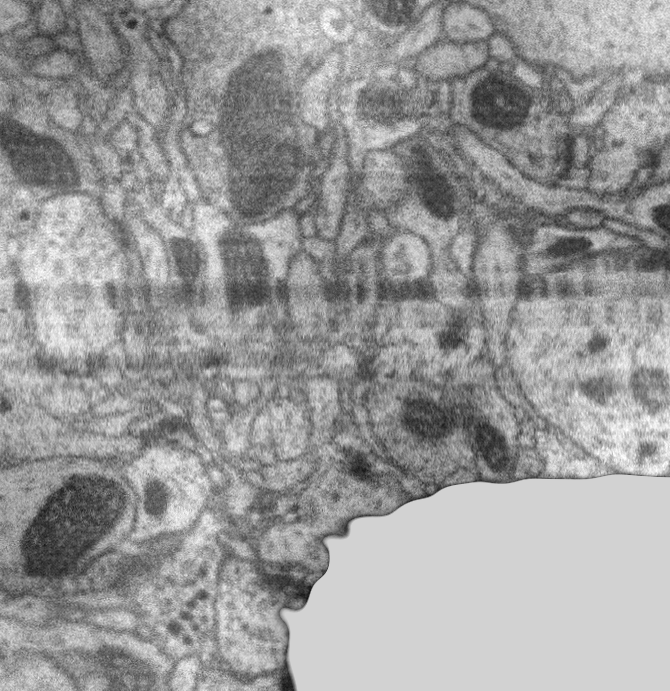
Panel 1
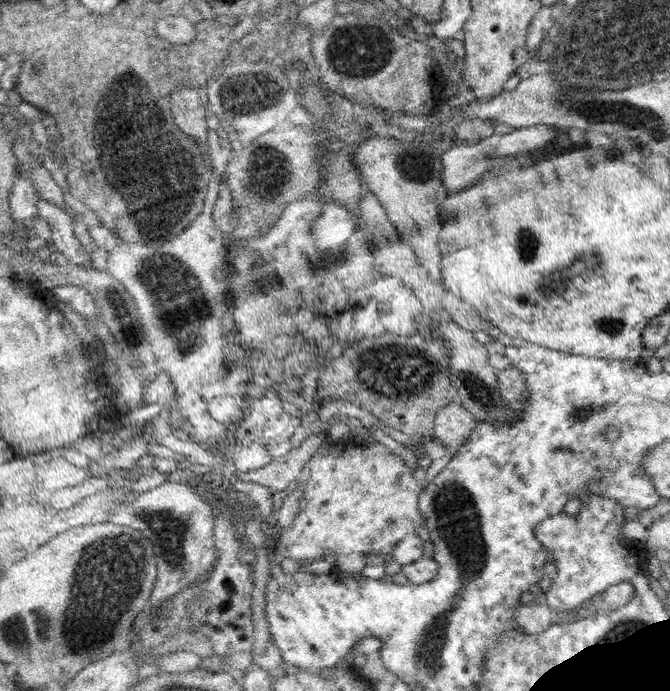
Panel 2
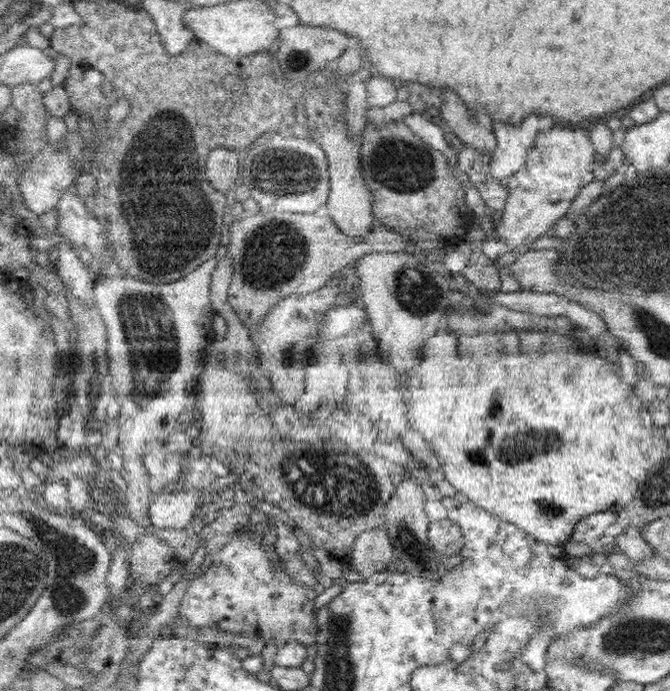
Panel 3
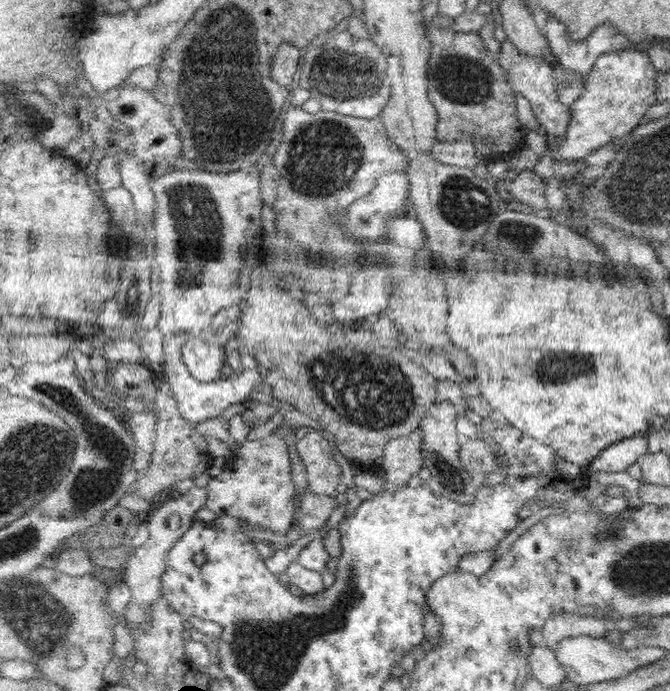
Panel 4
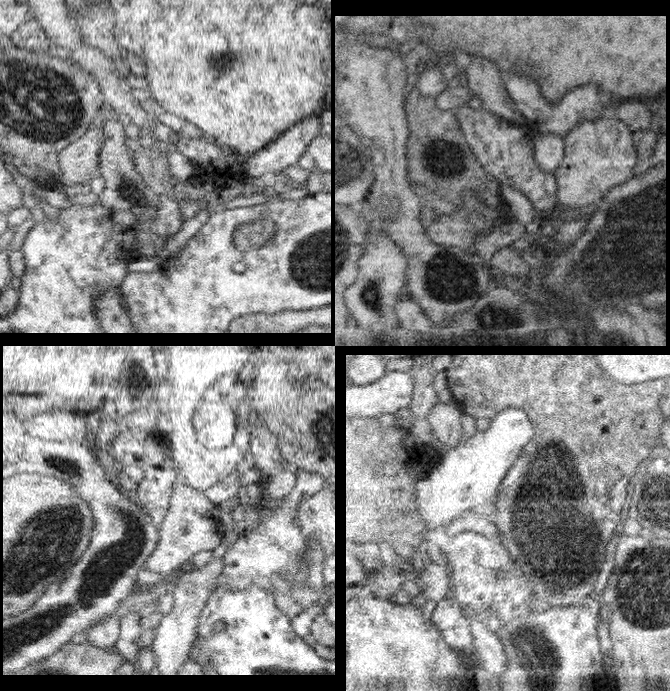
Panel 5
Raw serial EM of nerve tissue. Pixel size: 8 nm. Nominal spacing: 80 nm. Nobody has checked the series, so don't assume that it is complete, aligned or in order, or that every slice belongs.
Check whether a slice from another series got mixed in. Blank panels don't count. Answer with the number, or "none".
none

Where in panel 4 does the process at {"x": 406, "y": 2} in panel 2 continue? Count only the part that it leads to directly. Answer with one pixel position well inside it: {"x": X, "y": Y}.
{"x": 517, "y": 20}

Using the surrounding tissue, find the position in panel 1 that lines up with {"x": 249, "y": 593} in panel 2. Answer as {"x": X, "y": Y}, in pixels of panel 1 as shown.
{"x": 213, "y": 576}

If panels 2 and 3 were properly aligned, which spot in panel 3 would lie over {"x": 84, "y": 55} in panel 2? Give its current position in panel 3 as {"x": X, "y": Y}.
{"x": 141, "y": 82}

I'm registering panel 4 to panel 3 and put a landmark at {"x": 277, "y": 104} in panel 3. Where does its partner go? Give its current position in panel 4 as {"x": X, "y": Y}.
{"x": 343, "y": 6}

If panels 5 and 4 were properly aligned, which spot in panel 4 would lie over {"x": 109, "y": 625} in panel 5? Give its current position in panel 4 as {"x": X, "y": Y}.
{"x": 86, "y": 551}

